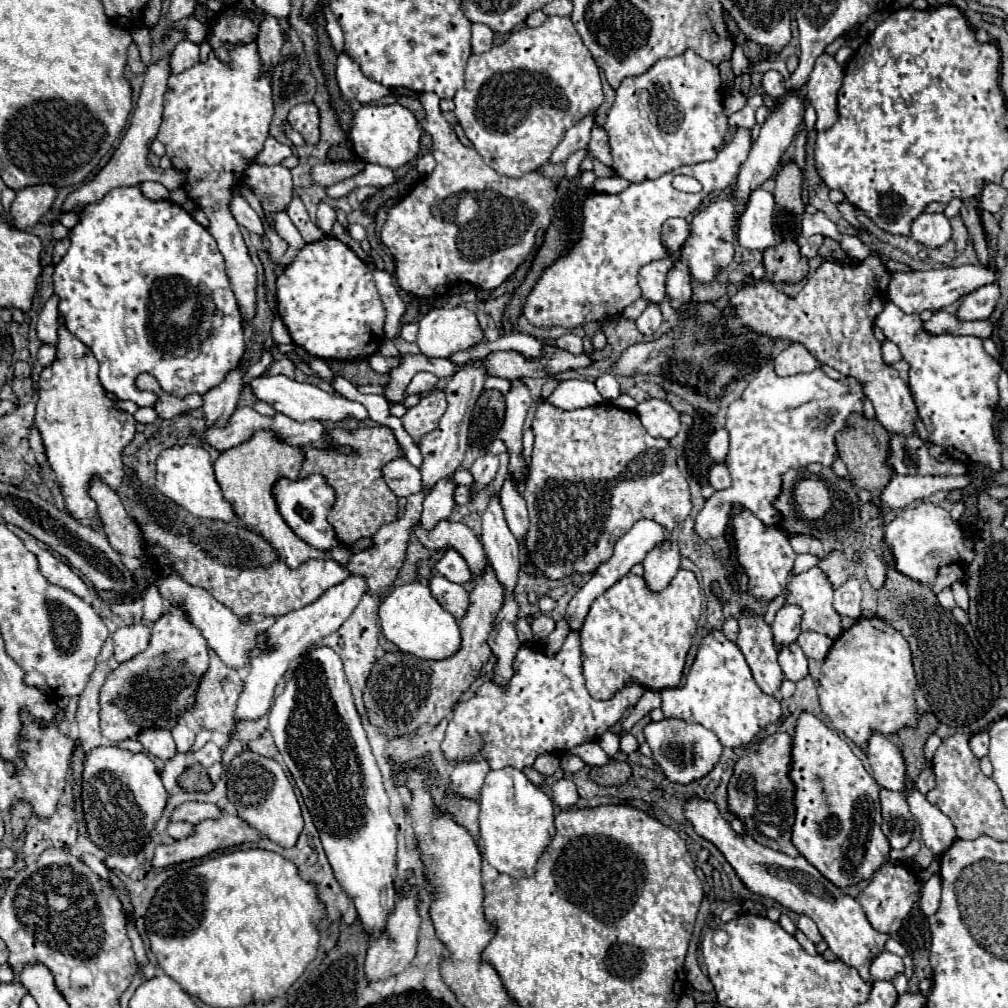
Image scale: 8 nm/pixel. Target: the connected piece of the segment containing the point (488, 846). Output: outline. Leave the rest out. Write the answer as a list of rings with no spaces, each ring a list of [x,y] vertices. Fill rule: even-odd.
[[[503,767],[487,773],[479,807],[479,845],[485,861],[499,873],[507,873],[511,877],[533,877],[537,859],[555,835],[551,797],[533,785],[523,771]]]

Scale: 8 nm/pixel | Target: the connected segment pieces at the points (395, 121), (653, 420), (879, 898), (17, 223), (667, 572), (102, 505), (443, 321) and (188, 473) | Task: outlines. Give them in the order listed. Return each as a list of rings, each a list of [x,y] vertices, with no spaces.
[[[399,103],[385,105],[385,107],[363,105],[353,117],[349,139],[353,143],[355,155],[361,161],[377,163],[377,165],[389,167],[389,169],[397,169],[397,167],[407,165],[409,161],[413,161],[417,157],[421,127],[419,127],[415,115]]]
[[[645,399],[637,405],[635,413],[639,415],[643,427],[651,437],[663,437],[663,439],[673,439],[679,429],[679,413],[671,407],[669,401],[663,399]]]
[[[883,863],[881,869],[871,877],[871,881],[861,889],[857,901],[865,909],[869,923],[877,931],[893,937],[893,935],[897,935],[903,919],[909,915],[915,901],[919,899],[919,891],[921,891],[921,887],[919,887],[917,879],[905,867],[893,865],[893,863]]]
[[[33,185],[17,191],[17,197],[11,205],[11,225],[17,229],[33,227],[43,213],[47,213],[57,199],[59,187],[55,185]]]
[[[661,541],[643,559],[645,581],[653,591],[665,589],[681,567],[681,549],[677,541]]]
[[[91,481],[91,499],[99,505],[99,521],[103,531],[107,533],[107,539],[111,547],[119,553],[139,557],[141,555],[141,543],[139,543],[139,533],[133,523],[133,519],[125,513],[123,503],[119,501],[117,493],[99,481]]]
[[[441,307],[419,321],[417,345],[427,357],[449,357],[479,343],[483,331],[473,311],[465,307]]]
[[[183,445],[183,447],[173,447],[163,451],[157,459],[157,489],[195,517],[219,519],[223,523],[237,521],[237,513],[233,505],[223,499],[221,487],[213,473],[213,463],[203,447]]]

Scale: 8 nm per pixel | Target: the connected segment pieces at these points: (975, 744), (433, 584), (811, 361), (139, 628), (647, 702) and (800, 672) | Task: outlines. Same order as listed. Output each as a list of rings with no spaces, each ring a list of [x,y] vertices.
[[[979,731],[971,737],[971,751],[979,759],[987,755],[987,751],[989,751],[989,733],[987,731]]]
[[[431,575],[429,589],[431,595],[443,605],[443,609],[447,609],[455,619],[461,619],[465,615],[469,605],[469,595],[461,585],[451,583],[441,575]]]
[[[791,343],[775,359],[775,373],[779,377],[789,377],[795,373],[811,373],[819,367],[819,361],[799,343]]]
[[[131,625],[131,627],[117,629],[117,631],[113,633],[115,659],[117,659],[117,663],[129,661],[131,657],[135,657],[135,655],[139,655],[143,649],[147,649],[149,637],[151,637],[151,631],[149,631],[149,627],[145,627],[145,625]]]
[[[647,689],[634,706],[631,715],[623,721],[623,731],[629,731],[629,729],[639,721],[639,719],[649,715],[649,713],[651,713],[653,709],[657,709],[659,705],[661,705],[661,695],[655,693],[655,691]]]
[[[797,643],[783,645],[783,649],[779,649],[779,665],[783,669],[785,679],[789,681],[799,681],[807,675],[807,657]]]

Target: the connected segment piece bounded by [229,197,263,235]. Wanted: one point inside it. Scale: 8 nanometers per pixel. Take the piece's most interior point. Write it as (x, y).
(244, 215)

